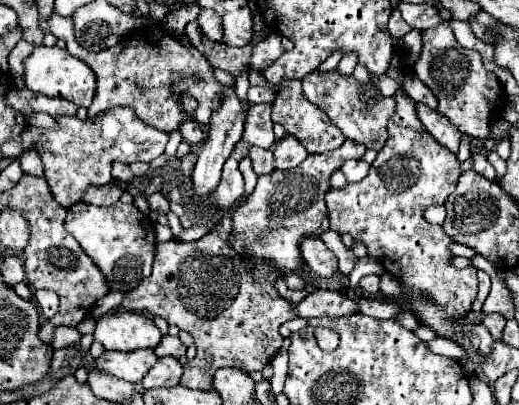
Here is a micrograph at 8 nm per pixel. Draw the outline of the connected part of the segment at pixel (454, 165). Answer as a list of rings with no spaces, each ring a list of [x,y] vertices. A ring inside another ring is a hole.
[[[396,91],[396,109],[388,121],[388,141],[378,151],[378,157],[370,165],[368,175],[360,183],[352,183],[342,191],[330,189],[326,195],[326,205],[330,213],[330,229],[336,233],[350,233],[354,239],[362,241],[368,247],[368,255],[376,257],[382,263],[382,267],[400,281],[404,287],[414,287],[416,291],[422,291],[430,297],[430,301],[424,301],[416,293],[406,293],[410,299],[410,309],[420,315],[420,321],[438,333],[438,337],[456,339],[456,317],[466,317],[470,313],[472,301],[476,299],[478,292],[478,270],[475,267],[456,269],[450,265],[450,249],[448,245],[452,239],[442,231],[440,225],[432,225],[422,217],[422,211],[428,205],[438,205],[448,199],[448,195],[456,189],[456,181],[460,177],[458,171],[458,159],[456,155],[448,153],[424,127],[420,125],[420,119],[416,115],[416,101],[408,97],[404,91]]]

